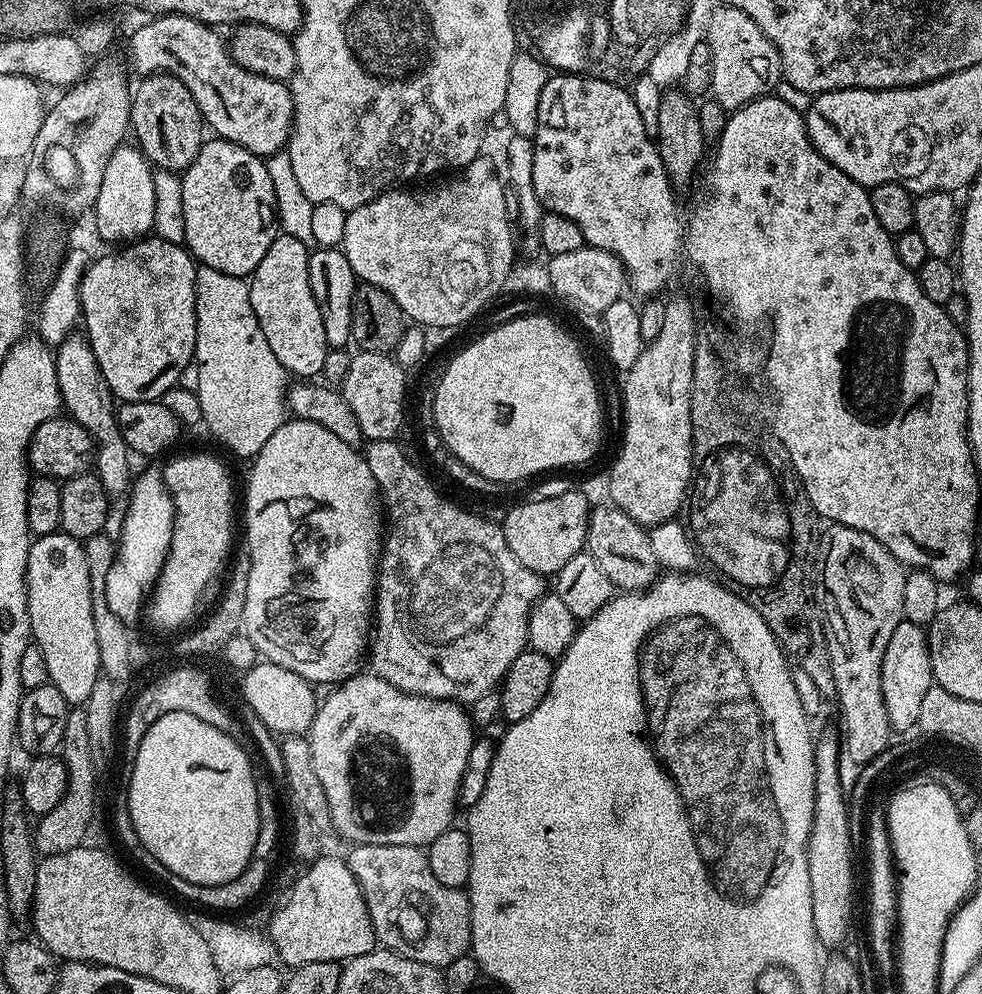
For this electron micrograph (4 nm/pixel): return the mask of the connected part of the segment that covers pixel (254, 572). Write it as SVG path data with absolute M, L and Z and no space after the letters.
M295 418L285 419L283 426L278 430L274 430L274 434L270 437L270 442L266 442L266 446L262 446L260 453L251 461L252 473L248 476L248 497L244 500L244 532L248 535L248 544L246 551L250 554L250 583L246 585L246 614L244 615L244 623L242 625L243 635L250 638L250 642L254 642L257 653L267 663L277 664L286 670L290 670L294 674L298 674L302 679L307 680L309 684L316 685L320 682L332 682L339 684L349 680L351 676L357 675L361 671L360 663L365 663L366 653L370 648L370 629L374 624L374 601L376 598L376 577L378 575L378 561L382 551L382 497L380 488L376 485L374 474L370 474L370 466L364 461L363 455L357 449L351 448L346 442L342 442L342 438L337 438L334 434L330 434L330 430L318 426L309 420L297 420Z

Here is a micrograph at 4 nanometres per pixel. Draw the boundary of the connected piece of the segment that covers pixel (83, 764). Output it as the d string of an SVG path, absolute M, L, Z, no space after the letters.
M72 710L68 713L62 745L62 759L65 766L68 767L66 794L62 794L62 802L58 802L58 806L54 806L54 810L50 810L46 815L40 817L40 821L34 829L36 851L41 857L66 854L66 850L81 847L86 826L98 812L95 784L98 765L91 756L89 735L86 732L86 714L83 710Z

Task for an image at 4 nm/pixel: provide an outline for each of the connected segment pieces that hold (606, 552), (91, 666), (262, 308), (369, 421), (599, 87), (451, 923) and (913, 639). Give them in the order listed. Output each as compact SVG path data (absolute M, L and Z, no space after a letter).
M604 502L601 508L593 507L588 513L588 542L586 551L602 566L606 578L610 578L613 589L638 592L658 578L658 565L654 558L654 546L650 546L650 535L645 525L634 522L623 510Z
M62 531L35 537L28 551L26 582L32 640L46 658L48 683L66 698L69 706L84 706L102 673L83 543Z
M277 235L276 240L270 242L270 250L266 250L262 262L253 270L248 286L254 318L258 318L258 326L262 326L262 334L266 334L270 350L274 350L274 358L296 378L319 377L329 351L326 330L322 327L322 310L318 310L310 286L309 255L309 245L298 238Z
M357 351L352 357L349 370L342 379L342 391L346 402L350 402L350 410L354 410L354 418L358 418L358 426L362 426L365 441L396 440L400 427L404 424L404 395L408 392L408 384L404 381L405 369L396 363L391 355Z
M552 74L549 75L546 86L542 90L542 98L538 102L538 122L536 135L531 137L534 150L534 194L538 194L538 202L545 213L564 215L577 224L584 235L585 245L601 248L612 252L624 263L624 271L630 277L630 288L640 295L640 298L652 298L667 286L672 275L680 268L680 255L684 252L684 220L680 217L680 208L676 205L674 185L668 179L668 171L662 164L659 150L654 140L647 136L646 129L639 117L638 109L632 100L631 91L627 87L619 88L620 84L606 80L596 80L591 74Z
M357 844L349 849L346 853L348 869L362 890L377 941L389 952L443 969L444 965L471 949L472 923L467 895L461 889L442 886L442 882L434 878L423 847L414 844Z
M903 619L894 630L886 654L882 654L882 702L886 706L886 714L893 729L897 733L907 728L915 729L918 725L918 714L922 707L922 698L926 690L934 686L930 654L928 653L928 638L921 625Z

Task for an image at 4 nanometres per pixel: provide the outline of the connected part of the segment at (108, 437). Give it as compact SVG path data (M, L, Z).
M73 334L67 336L61 344L55 345L54 355L63 411L71 419L77 420L88 431L92 439L94 475L102 482L108 497L116 498L122 494L124 496L134 480L133 457L130 455L130 449L126 446L116 421L117 401L112 395L106 378L102 378L98 358L94 358L94 350L90 346L87 335Z

